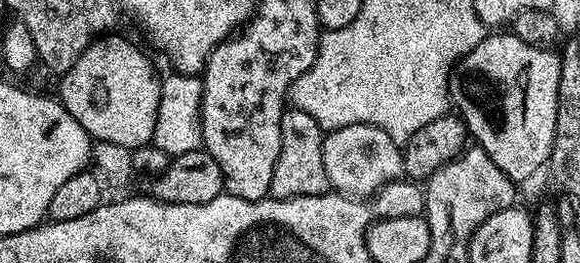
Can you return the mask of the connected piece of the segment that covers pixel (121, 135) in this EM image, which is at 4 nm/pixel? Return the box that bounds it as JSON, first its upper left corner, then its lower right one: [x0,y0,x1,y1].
[57,36,160,151]

